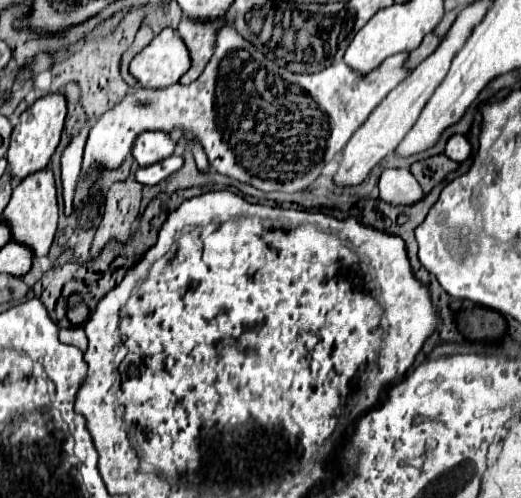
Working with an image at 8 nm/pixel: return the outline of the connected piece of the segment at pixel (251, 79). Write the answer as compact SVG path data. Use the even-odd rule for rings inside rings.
M223 23L217 29L213 59L207 63L197 81L193 81L191 85L177 83L165 89L137 89L97 119L85 145L81 175L89 177L91 173L97 173L97 169L117 169L127 157L139 133L169 133L179 125L179 129L189 129L199 137L213 171L233 177L241 183L249 183L265 193L303 191L321 175L321 169L345 147L351 135L365 123L369 113L387 97L387 93L411 73L405 67L407 57L409 53L391 55L369 75L359 75L351 71L351 67L347 69L347 65L343 63L335 63L313 75L297 75L269 63L265 55L259 53L247 39L243 39L229 23Z

